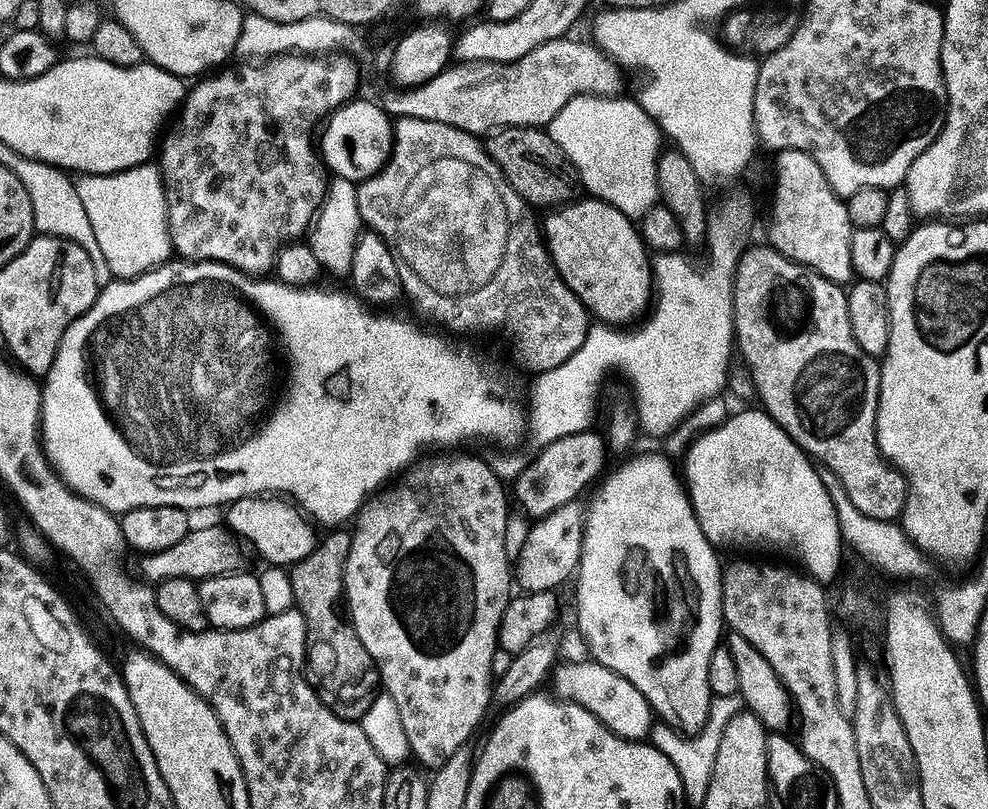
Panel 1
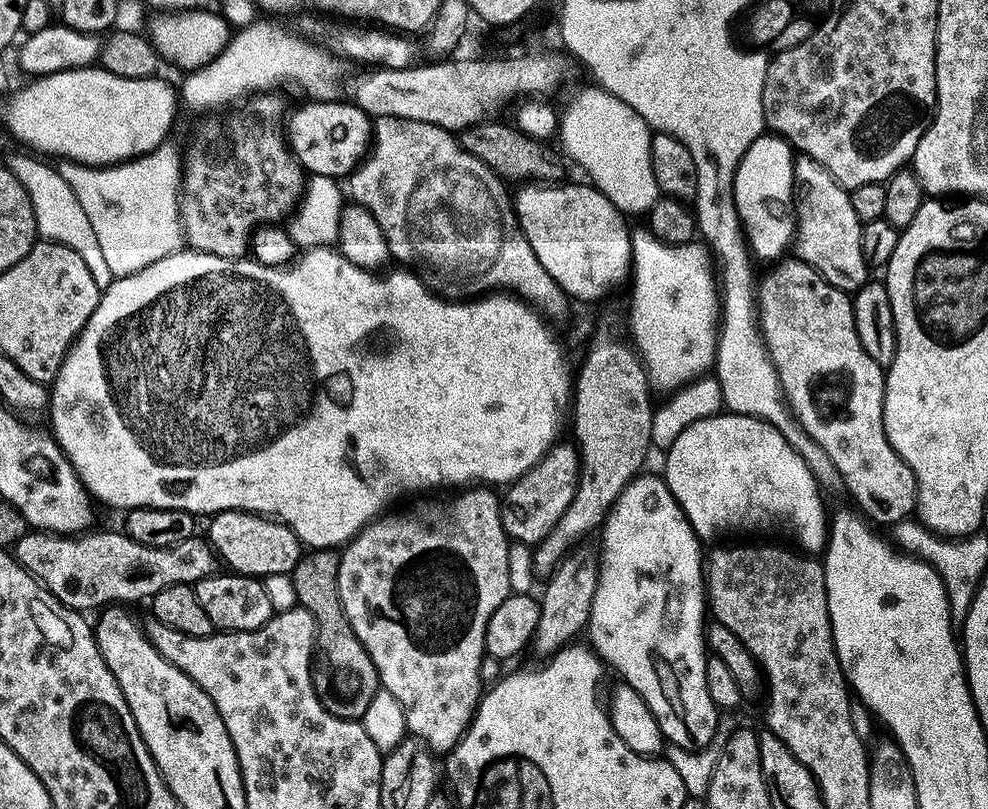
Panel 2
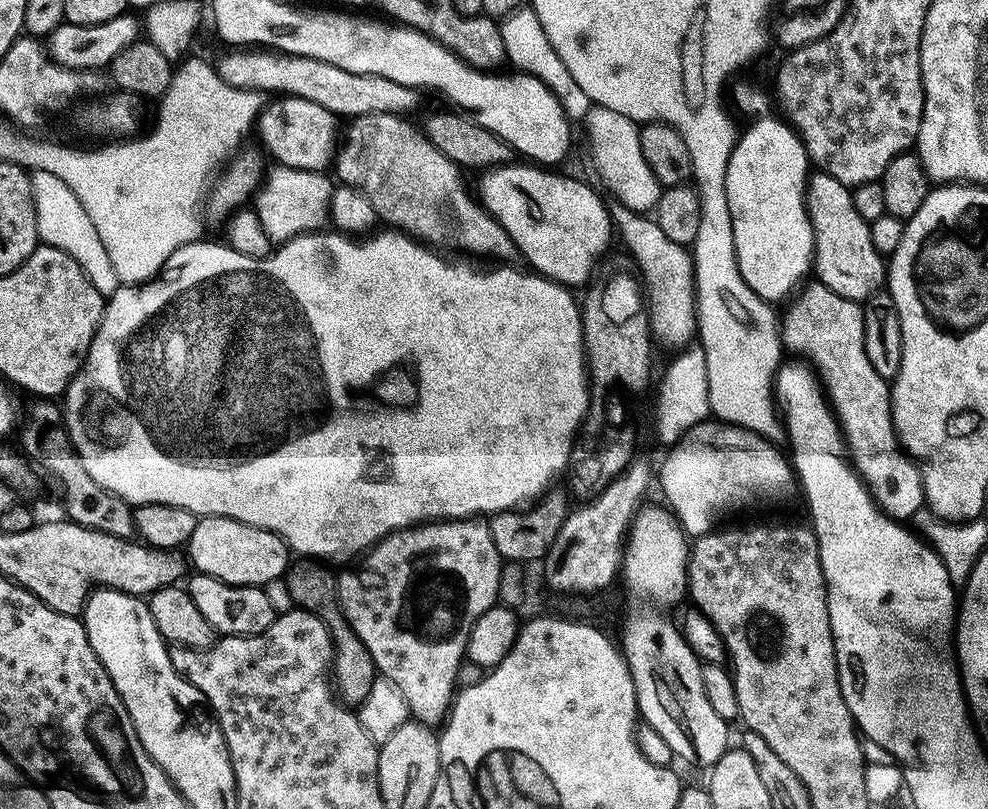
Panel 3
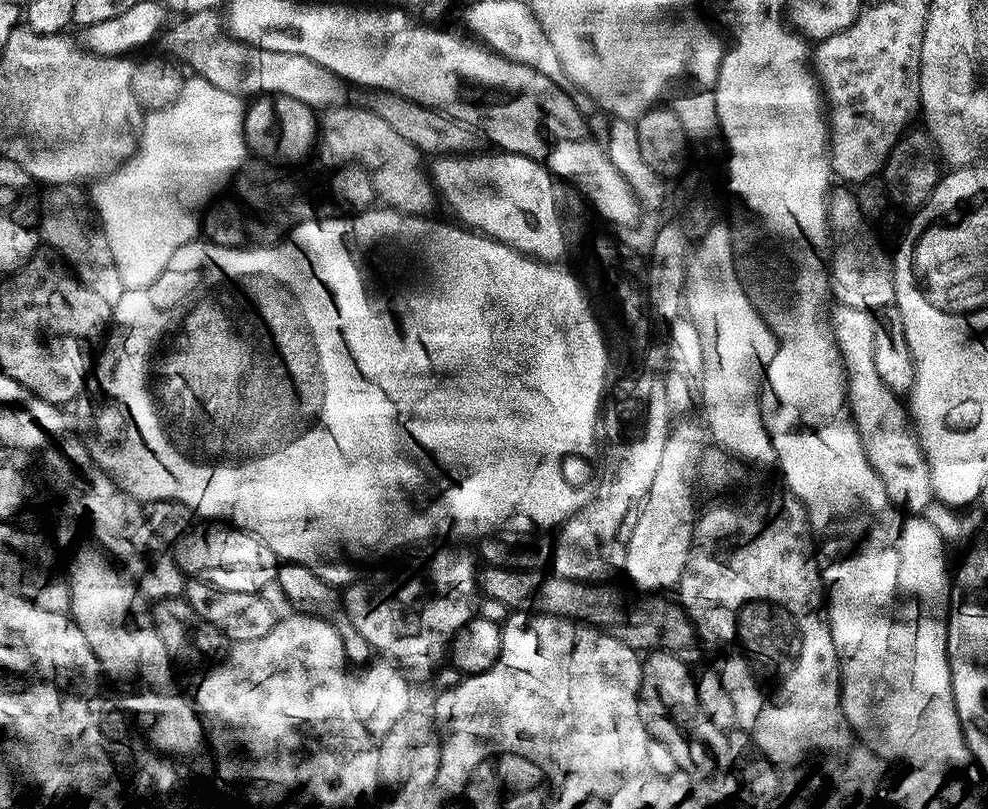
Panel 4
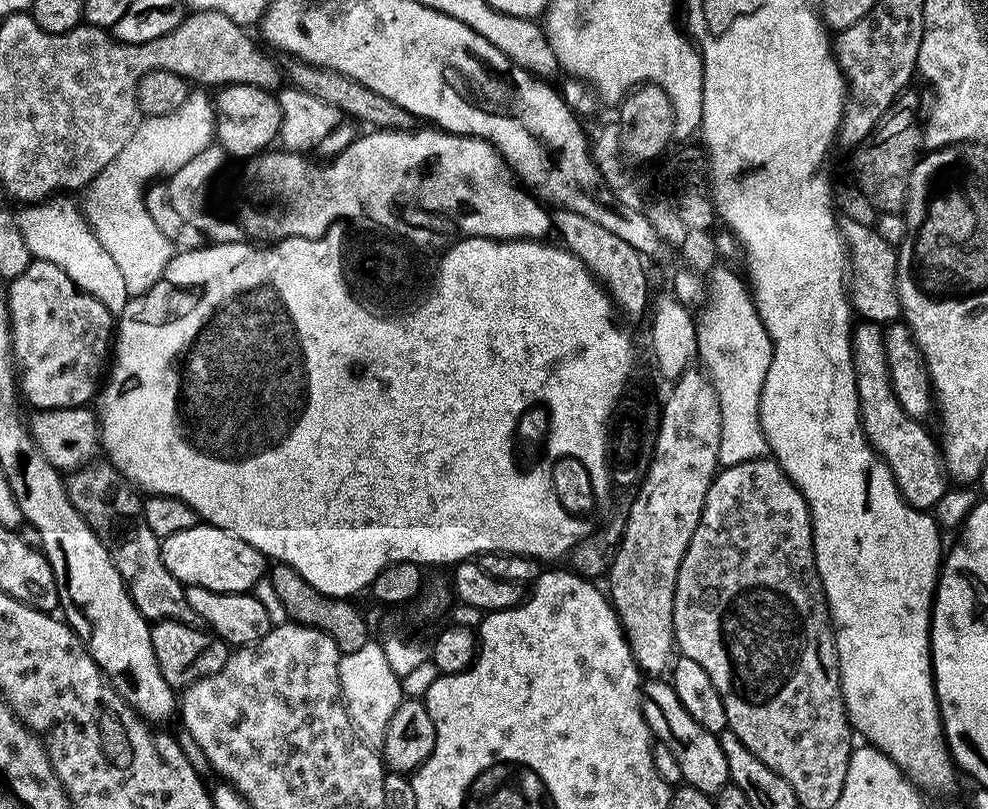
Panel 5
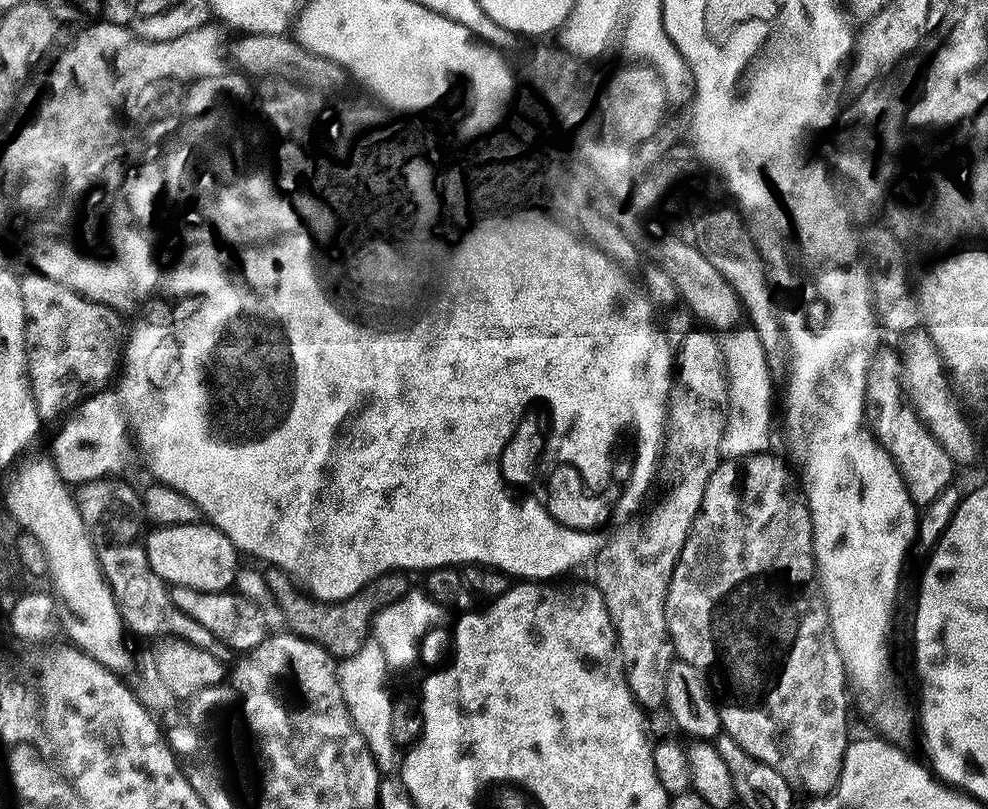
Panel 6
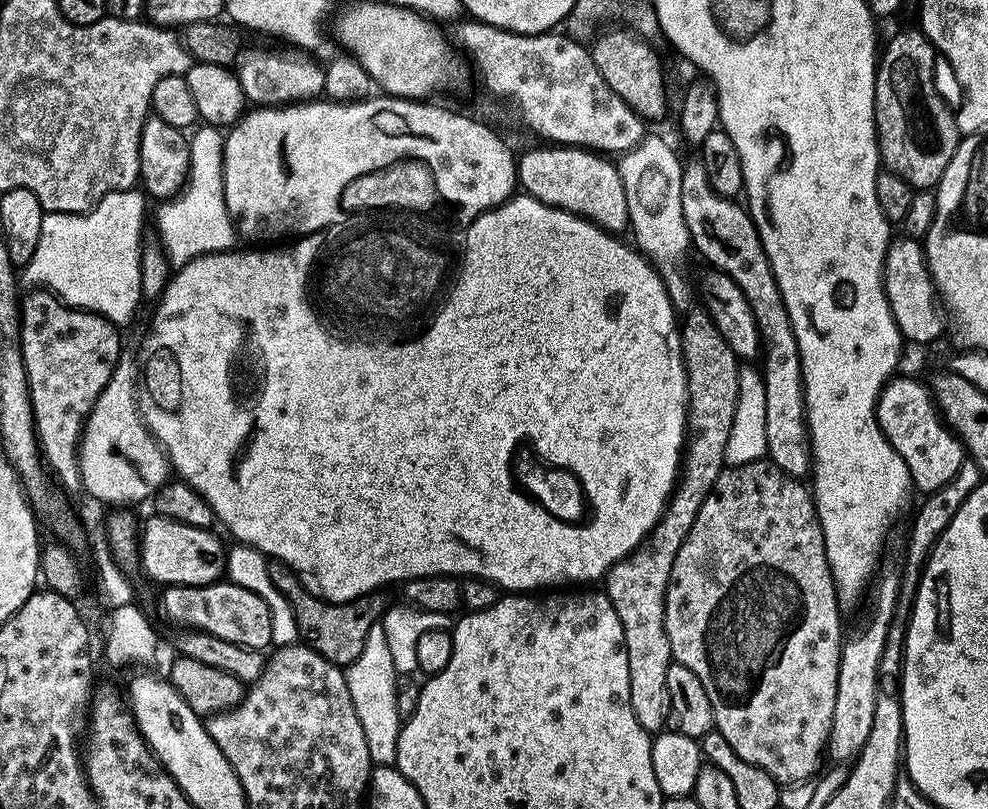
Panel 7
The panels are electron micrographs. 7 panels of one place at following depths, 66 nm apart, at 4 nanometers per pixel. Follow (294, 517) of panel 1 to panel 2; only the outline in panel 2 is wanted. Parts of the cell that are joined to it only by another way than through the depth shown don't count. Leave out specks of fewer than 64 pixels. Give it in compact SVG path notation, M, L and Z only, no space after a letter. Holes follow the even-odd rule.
M218 512L211 517L206 540L221 561L228 563L227 571L238 576L253 576L266 581L271 576L291 576L302 559L300 540L286 525L269 522L251 512Z

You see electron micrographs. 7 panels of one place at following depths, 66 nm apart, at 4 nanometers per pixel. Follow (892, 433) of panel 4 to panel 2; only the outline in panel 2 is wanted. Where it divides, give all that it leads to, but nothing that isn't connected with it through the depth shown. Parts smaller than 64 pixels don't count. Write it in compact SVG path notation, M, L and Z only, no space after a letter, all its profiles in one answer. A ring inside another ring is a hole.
M785 259L773 268L758 284L758 315L761 336L779 376L788 411L801 430L829 454L855 507L873 525L893 526L913 519L917 515L918 482L914 470L902 462L886 438L886 372L866 354L866 346L858 338L853 299L830 287L799 259ZM792 312L798 314L802 320L798 326L806 332L792 332ZM820 314L826 316L822 324L816 322Z

